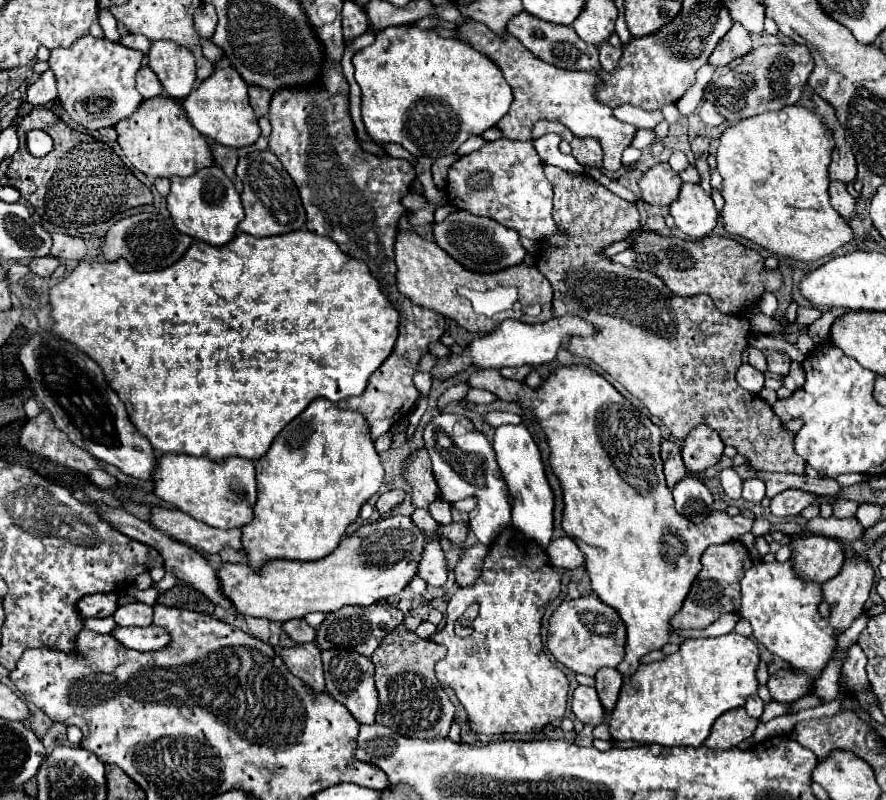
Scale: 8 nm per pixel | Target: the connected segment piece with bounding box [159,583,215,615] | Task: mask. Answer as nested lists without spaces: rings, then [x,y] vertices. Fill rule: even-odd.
[[[177,583],[175,587],[171,587],[169,591],[163,591],[159,595],[159,603],[169,605],[169,607],[181,607],[181,609],[193,609],[193,611],[201,611],[201,613],[213,613],[215,605],[197,589],[193,589],[191,585],[185,583]]]

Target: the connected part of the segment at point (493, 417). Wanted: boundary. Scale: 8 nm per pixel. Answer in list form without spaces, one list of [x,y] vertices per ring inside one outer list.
[[[491,411],[485,415],[487,423],[493,425],[493,427],[499,427],[499,425],[507,425],[507,423],[523,423],[521,415],[517,413],[499,413],[499,411]]]

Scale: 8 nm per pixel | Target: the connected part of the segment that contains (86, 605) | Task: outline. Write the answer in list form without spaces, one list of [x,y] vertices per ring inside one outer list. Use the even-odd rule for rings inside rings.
[[[95,593],[89,597],[83,597],[77,603],[77,611],[81,617],[109,617],[117,609],[117,593]]]

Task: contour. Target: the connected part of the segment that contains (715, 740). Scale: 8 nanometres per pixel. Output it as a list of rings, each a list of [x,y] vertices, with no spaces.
[[[743,707],[731,709],[731,711],[723,713],[713,723],[713,729],[711,729],[709,737],[705,739],[705,747],[709,747],[709,749],[731,749],[731,747],[737,747],[741,741],[745,741],[747,737],[753,735],[757,723],[759,721],[749,717]]]

